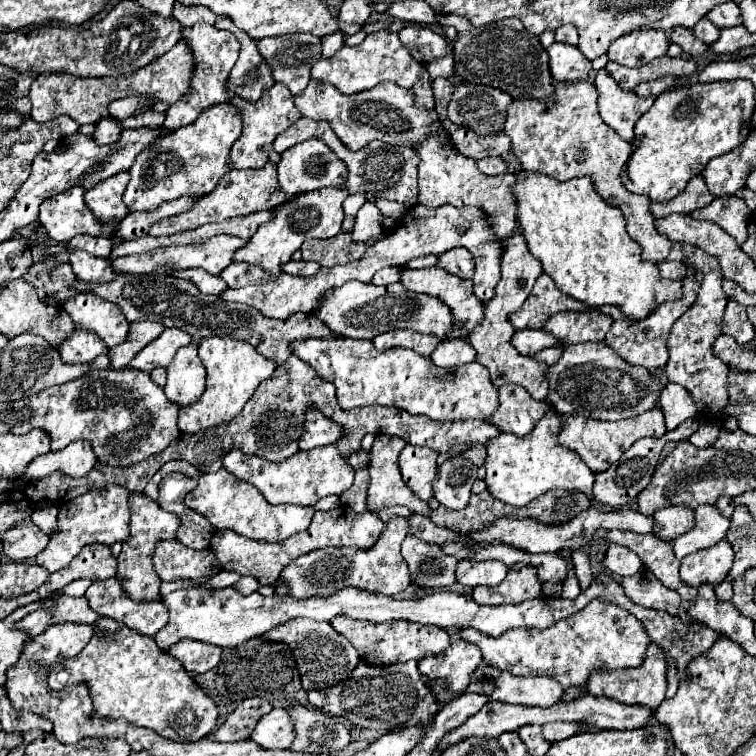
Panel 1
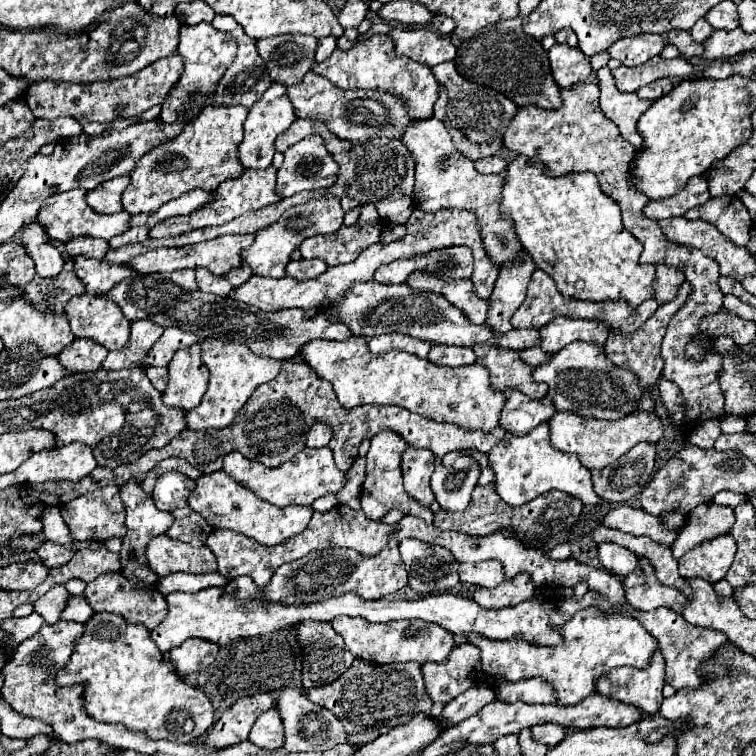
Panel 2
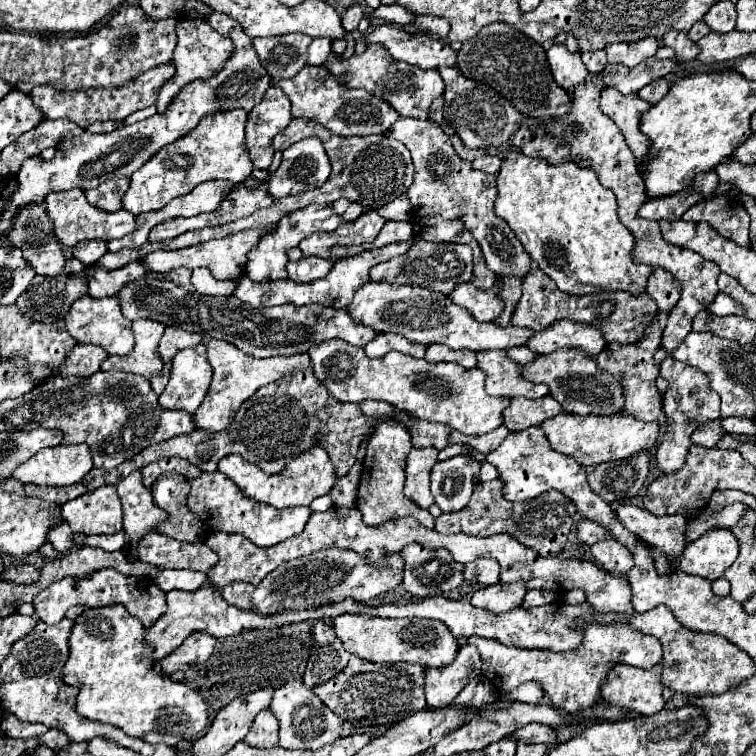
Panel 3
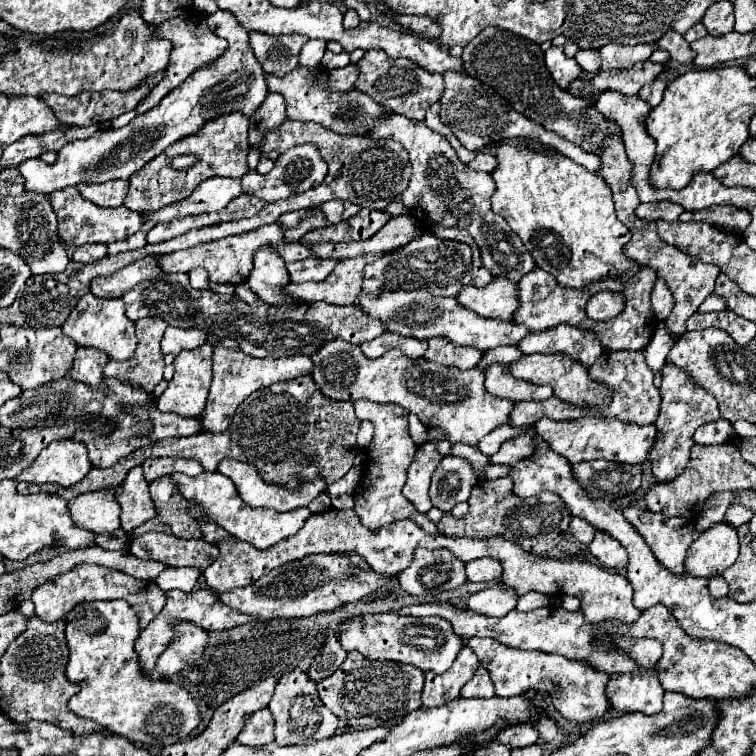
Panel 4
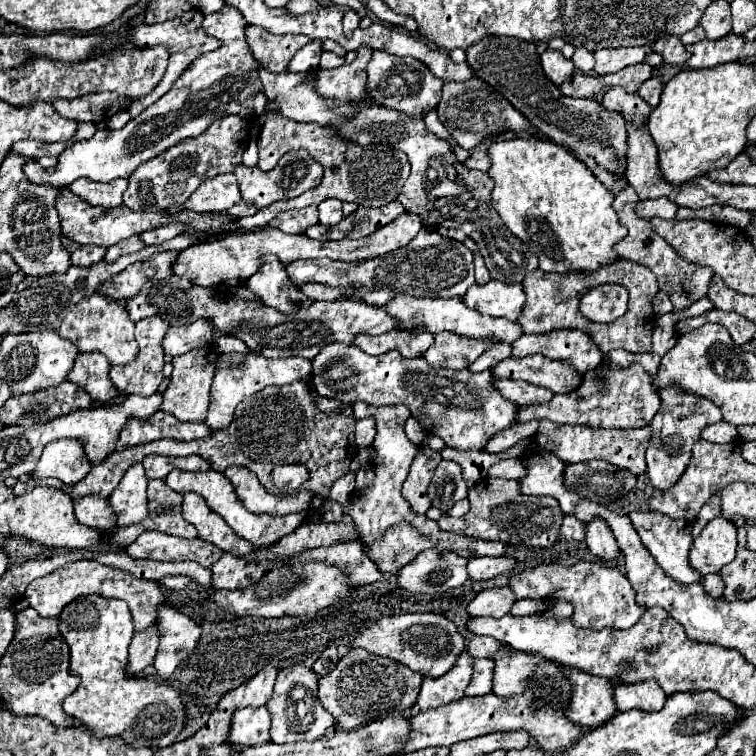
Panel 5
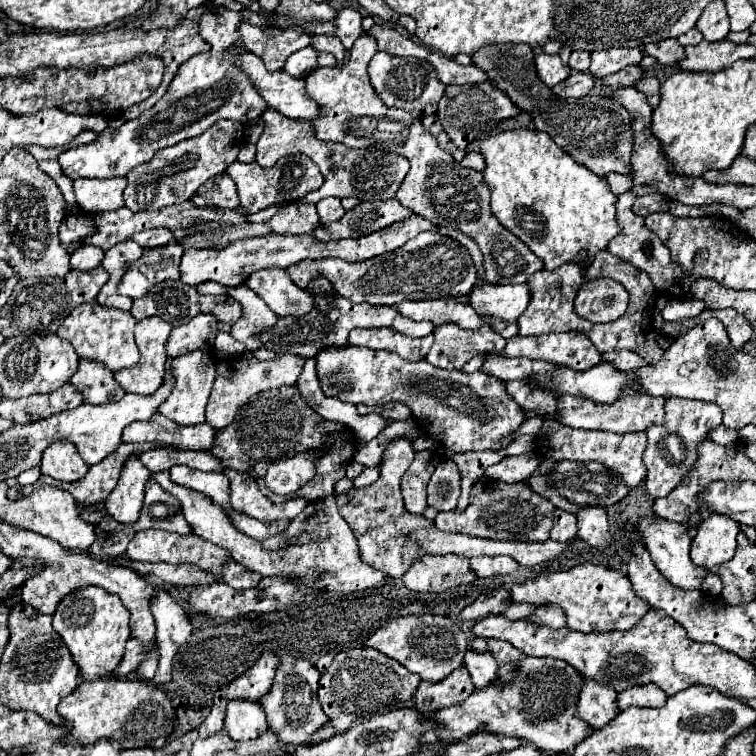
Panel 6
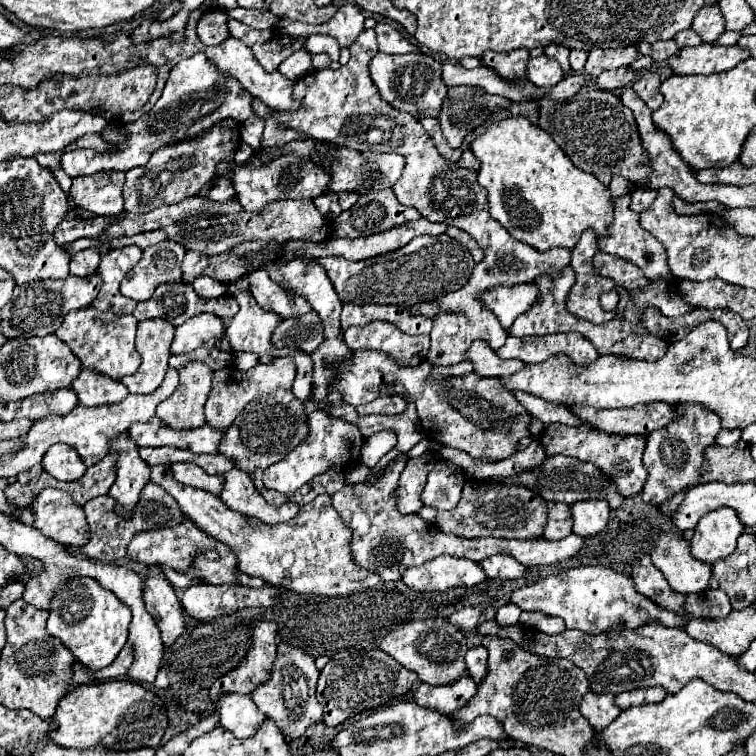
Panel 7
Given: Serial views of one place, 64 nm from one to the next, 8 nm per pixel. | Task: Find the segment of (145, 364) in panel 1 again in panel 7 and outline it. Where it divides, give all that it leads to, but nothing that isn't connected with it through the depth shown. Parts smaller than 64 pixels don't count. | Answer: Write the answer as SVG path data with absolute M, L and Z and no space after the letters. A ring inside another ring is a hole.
M198 314L176 328L170 352L184 354L196 348L212 348L222 332L222 320L216 314Z

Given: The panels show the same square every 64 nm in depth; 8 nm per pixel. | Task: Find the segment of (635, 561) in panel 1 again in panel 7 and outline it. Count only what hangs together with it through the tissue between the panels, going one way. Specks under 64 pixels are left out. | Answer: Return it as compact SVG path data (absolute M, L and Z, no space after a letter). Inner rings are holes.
M590 500L590 502L576 502L570 506L572 520L574 520L574 534L582 538L594 538L600 534L608 524L608 504L602 500Z

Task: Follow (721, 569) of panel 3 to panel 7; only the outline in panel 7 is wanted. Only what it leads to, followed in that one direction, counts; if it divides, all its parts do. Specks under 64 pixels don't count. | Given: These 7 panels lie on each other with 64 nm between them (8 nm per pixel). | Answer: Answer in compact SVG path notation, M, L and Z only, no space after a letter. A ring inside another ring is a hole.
M712 510L710 514L704 514L696 526L694 538L690 542L692 556L712 566L716 560L734 552L736 540L742 532L744 526L738 522L734 510Z

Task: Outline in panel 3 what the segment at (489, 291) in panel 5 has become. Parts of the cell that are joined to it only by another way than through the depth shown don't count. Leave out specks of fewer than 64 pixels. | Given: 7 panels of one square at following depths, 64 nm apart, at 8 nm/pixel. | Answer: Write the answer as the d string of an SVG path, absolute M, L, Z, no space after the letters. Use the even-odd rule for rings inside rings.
M464 282L464 284L458 284L450 292L448 298L454 304L466 308L478 322L494 320L502 310L502 302L498 302L498 284L494 286L494 290L482 292L482 290L474 288L472 282Z

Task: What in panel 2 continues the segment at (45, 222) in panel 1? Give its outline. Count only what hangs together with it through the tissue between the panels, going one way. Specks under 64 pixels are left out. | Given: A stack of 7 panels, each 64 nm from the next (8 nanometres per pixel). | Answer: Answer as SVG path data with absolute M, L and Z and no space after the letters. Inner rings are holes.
M76 188L76 190L68 190L66 194L54 194L54 196L46 198L46 202L42 202L38 222L46 228L46 234L52 240L68 242L68 240L78 238L78 236L96 236L96 238L110 240L112 236L126 232L126 226L128 226L128 220L130 220L128 212L118 212L118 214L112 214L112 216L98 214L86 204L84 196L86 196L86 192L82 188Z

